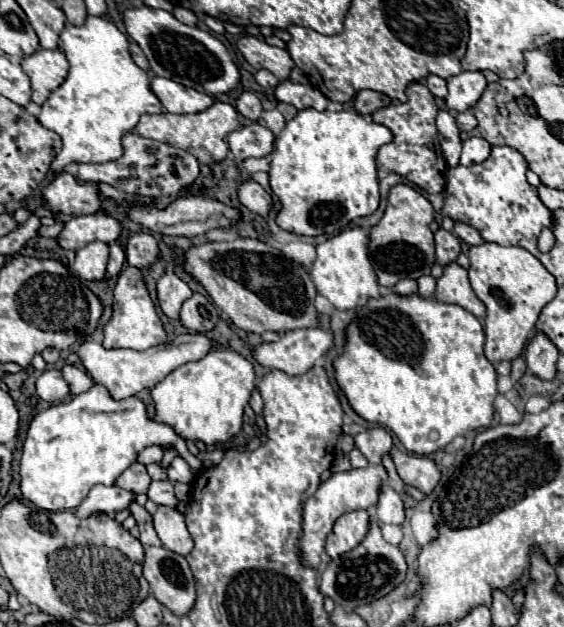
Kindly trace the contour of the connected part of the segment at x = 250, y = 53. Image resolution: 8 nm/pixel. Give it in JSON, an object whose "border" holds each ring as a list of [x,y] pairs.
{"border":[[[243,36],[237,42],[237,48],[241,50],[241,54],[245,56],[245,60],[253,66],[253,68],[265,68],[269,72],[273,72],[279,80],[287,80],[289,72],[293,70],[295,62],[289,56],[289,52],[285,48],[275,48],[269,46],[267,42],[255,38],[255,36]]]}

